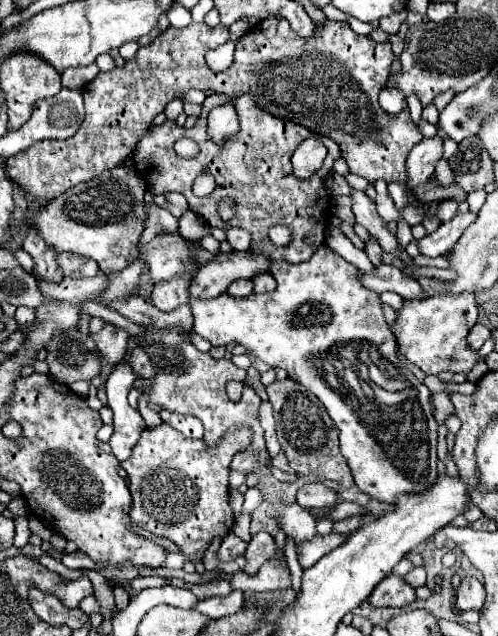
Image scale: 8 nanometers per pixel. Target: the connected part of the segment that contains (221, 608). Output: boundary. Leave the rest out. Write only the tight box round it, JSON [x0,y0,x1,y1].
[196,590,244,620]

